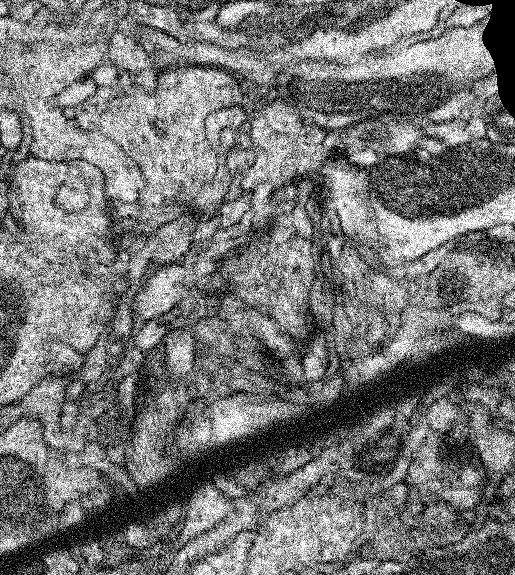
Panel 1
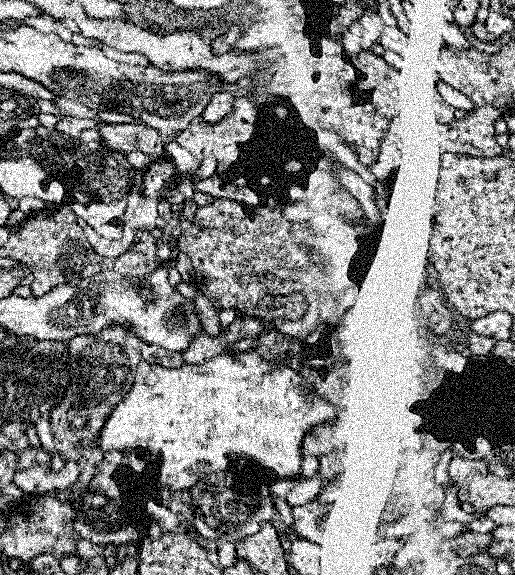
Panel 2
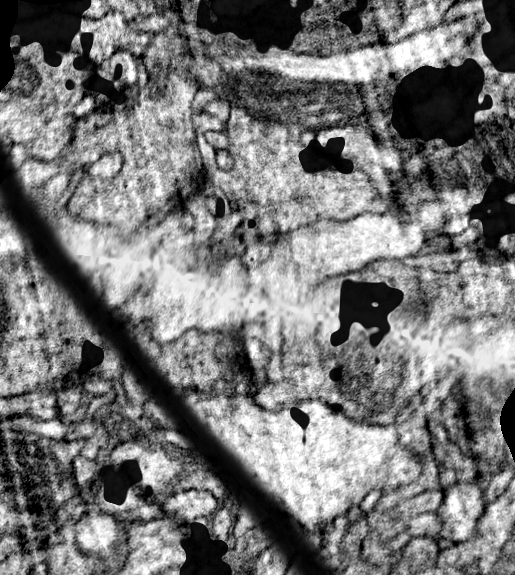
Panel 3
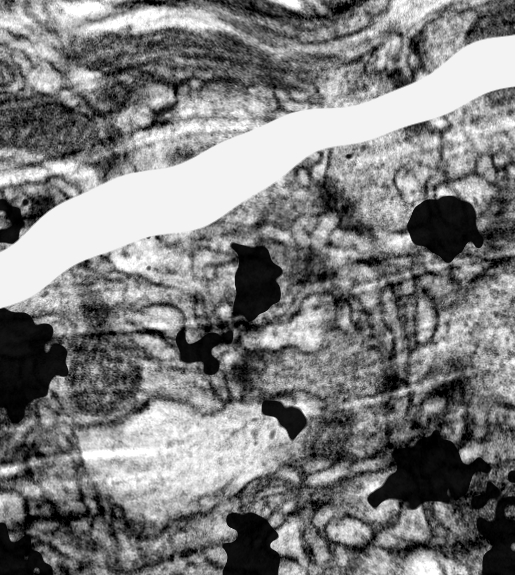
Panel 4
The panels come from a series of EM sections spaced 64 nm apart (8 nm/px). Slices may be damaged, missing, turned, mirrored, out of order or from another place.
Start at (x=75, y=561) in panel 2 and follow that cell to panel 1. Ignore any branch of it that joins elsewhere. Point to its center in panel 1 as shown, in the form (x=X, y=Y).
(x=414, y=506)

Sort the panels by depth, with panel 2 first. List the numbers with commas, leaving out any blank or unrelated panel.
2, 1, 4, 3

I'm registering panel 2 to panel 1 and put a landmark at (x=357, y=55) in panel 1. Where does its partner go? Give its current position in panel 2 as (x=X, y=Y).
(x=155, y=58)

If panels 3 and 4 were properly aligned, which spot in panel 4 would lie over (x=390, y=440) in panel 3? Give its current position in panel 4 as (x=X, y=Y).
(x=76, y=441)

